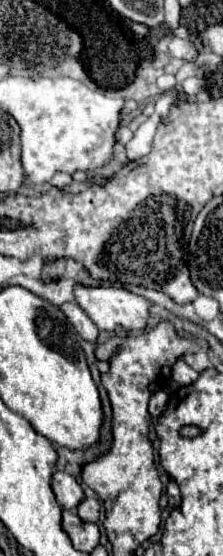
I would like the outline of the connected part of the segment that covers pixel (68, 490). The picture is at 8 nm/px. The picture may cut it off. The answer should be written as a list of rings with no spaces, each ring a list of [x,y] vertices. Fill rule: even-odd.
[[[55,472],[53,474],[53,492],[57,496],[57,502],[65,510],[77,508],[81,504],[81,500],[85,498],[83,488],[79,486],[79,482],[67,472]]]

